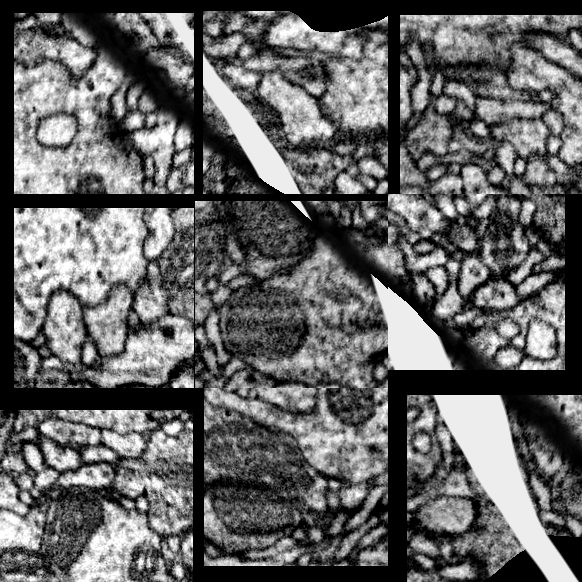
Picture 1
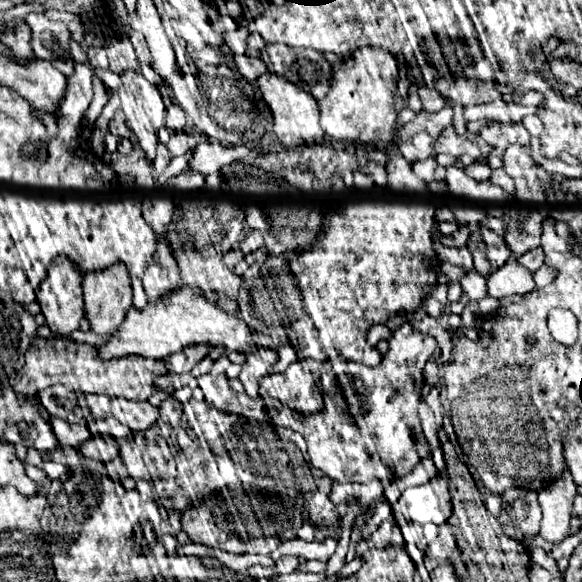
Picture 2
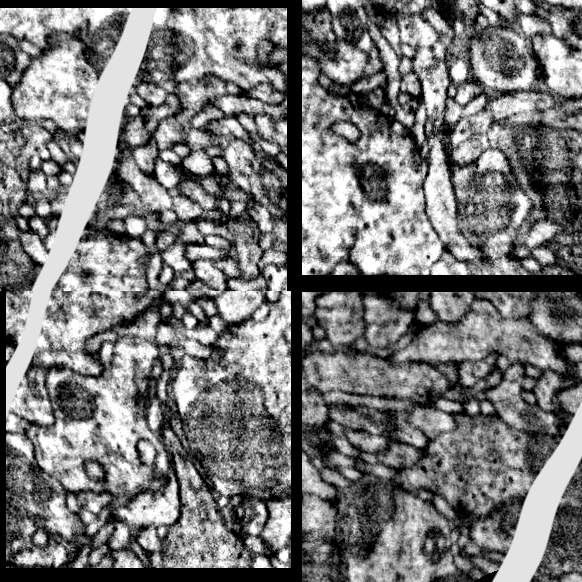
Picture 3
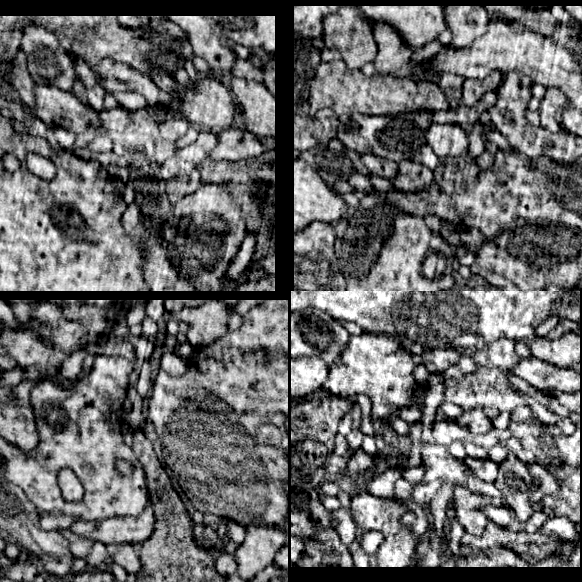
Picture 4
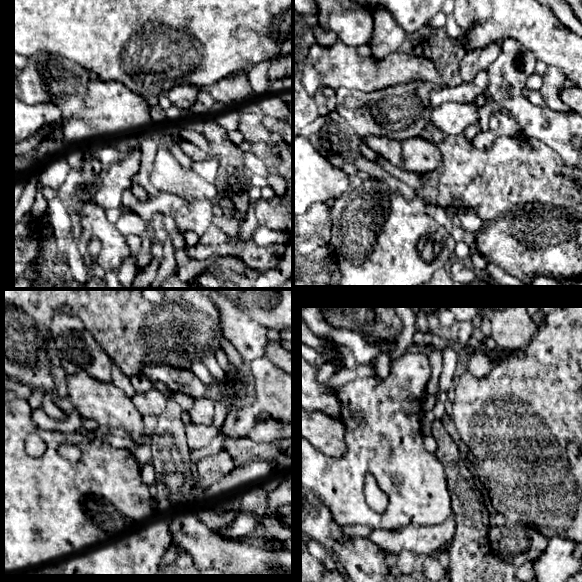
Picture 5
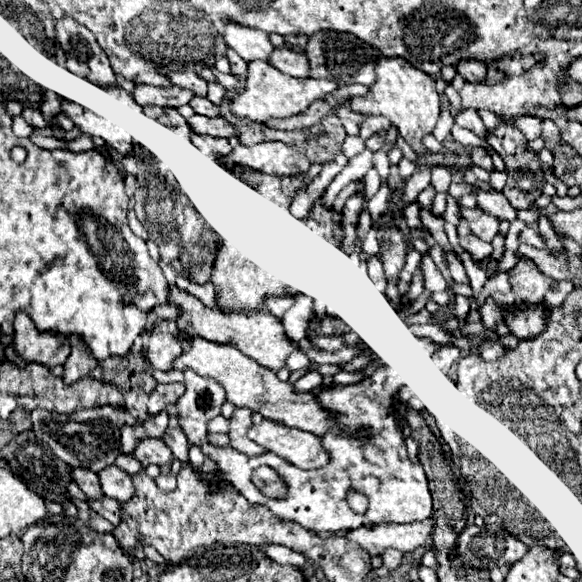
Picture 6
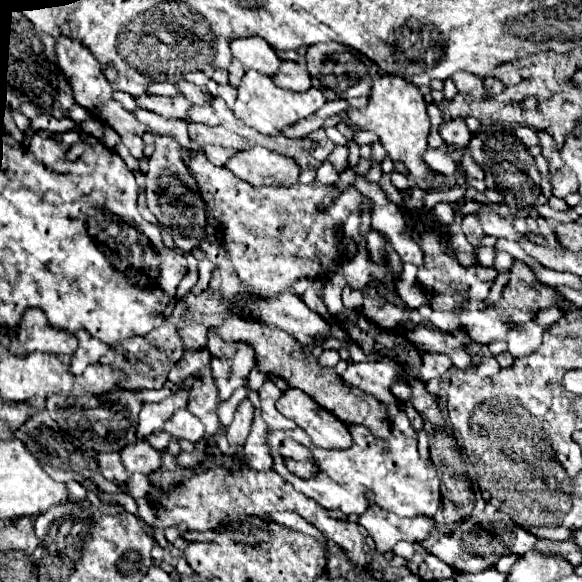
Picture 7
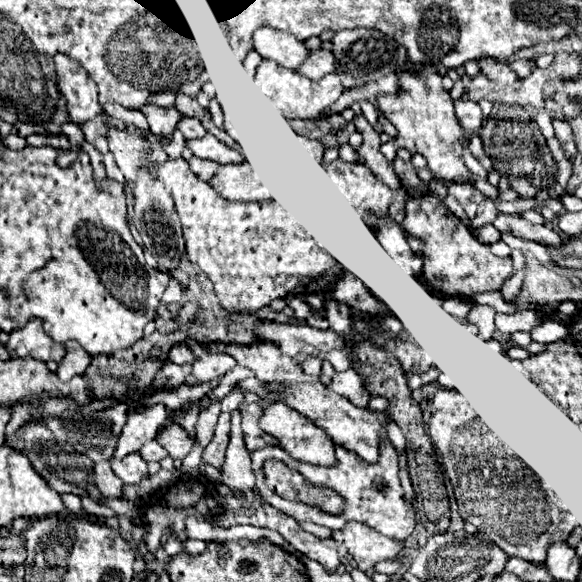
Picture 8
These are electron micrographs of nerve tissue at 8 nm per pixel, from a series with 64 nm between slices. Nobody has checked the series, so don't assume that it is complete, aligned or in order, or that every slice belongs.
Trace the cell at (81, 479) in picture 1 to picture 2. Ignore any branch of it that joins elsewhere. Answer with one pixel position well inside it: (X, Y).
(101, 447)

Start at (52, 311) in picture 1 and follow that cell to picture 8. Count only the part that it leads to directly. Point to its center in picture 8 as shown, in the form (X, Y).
(32, 341)

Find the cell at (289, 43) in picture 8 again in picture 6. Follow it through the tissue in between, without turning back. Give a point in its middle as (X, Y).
(254, 46)

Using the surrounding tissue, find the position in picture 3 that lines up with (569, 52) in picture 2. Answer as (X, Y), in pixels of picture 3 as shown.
(279, 46)

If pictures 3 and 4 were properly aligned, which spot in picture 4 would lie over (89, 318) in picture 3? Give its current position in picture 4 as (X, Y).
(71, 337)

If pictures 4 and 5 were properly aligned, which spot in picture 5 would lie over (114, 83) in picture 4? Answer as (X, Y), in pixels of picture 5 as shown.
(139, 366)

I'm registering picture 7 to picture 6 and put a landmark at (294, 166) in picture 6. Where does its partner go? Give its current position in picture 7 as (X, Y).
(281, 181)

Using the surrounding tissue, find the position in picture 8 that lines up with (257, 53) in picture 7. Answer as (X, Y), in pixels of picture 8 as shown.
(272, 42)

